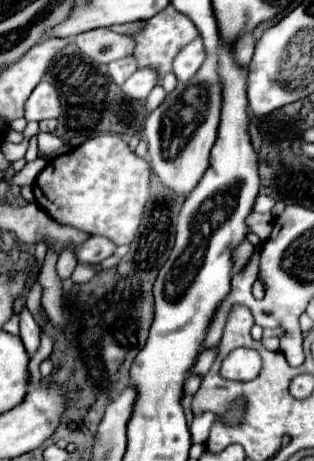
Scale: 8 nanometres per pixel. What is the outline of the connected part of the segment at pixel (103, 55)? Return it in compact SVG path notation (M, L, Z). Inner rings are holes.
M108 29L86 31L76 37L76 45L98 63L110 63L128 57L134 51L134 41L128 35L112 33Z

